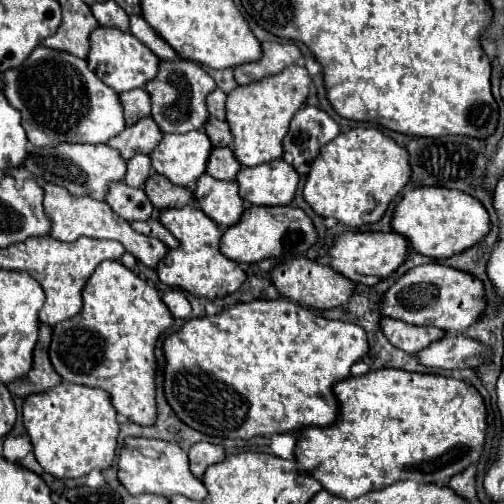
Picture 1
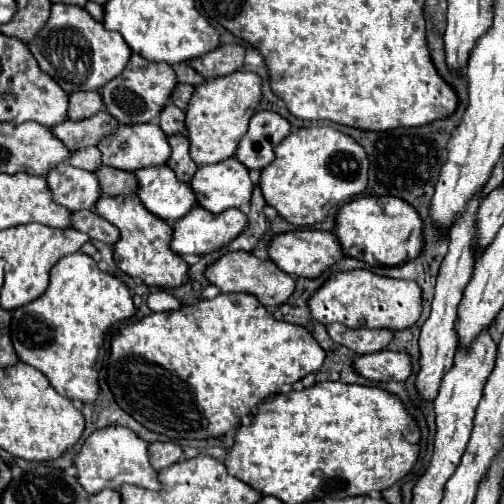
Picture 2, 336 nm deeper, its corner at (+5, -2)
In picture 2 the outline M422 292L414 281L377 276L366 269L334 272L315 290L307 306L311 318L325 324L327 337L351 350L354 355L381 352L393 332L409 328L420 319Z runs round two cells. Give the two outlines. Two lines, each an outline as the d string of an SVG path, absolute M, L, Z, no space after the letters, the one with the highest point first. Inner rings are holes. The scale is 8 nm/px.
M366 269L334 272L315 290L307 306L311 318L322 324L338 323L350 329L388 329L392 332L409 328L420 319L422 292L414 281L377 276Z
M338 323L325 325L325 330L335 345L346 347L354 355L381 352L393 338L393 332L388 329L350 329Z

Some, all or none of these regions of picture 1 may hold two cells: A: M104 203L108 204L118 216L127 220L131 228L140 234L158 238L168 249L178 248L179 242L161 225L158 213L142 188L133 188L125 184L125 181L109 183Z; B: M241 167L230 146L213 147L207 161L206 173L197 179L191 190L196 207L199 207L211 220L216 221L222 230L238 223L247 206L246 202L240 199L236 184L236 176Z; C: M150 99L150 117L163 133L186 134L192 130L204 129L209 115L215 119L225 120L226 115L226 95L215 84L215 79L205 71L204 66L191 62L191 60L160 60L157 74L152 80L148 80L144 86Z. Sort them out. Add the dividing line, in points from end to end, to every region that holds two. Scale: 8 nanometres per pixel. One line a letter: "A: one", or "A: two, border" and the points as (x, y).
A: two, border (155, 210), (148, 219), (132, 220), (129, 222)
B: two, border (205, 173), (216, 179), (235, 181)
C: two, border (217, 87), (205, 97), (206, 110), (210, 114)

